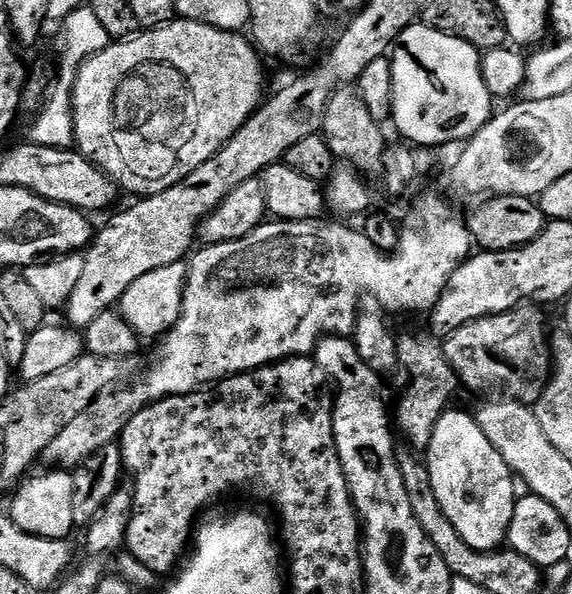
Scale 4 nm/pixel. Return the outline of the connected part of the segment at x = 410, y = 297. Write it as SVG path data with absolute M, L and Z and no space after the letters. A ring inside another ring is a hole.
M425 195L414 205L409 227L401 227L399 245L389 254L375 249L364 230L357 228L356 231L341 223L325 222L266 221L250 235L233 243L202 246L202 251L198 250L187 263L189 275L185 279L185 300L179 321L160 340L161 349L153 364L146 369L145 376L143 371L136 381L120 389L106 391L91 401L91 405L87 405L87 409L83 409L83 413L79 413L75 421L71 421L71 425L67 425L67 429L63 429L63 433L47 445L44 462L61 469L78 467L83 460L91 457L91 453L109 443L117 443L127 421L131 421L131 417L147 405L158 403L169 395L190 395L206 385L228 379L230 375L255 371L283 359L312 356L323 336L352 336L357 329L361 294L369 295L365 297L389 313L428 313L445 292L447 281L455 269L475 251L475 240L469 233L466 220L460 219L441 195Z

